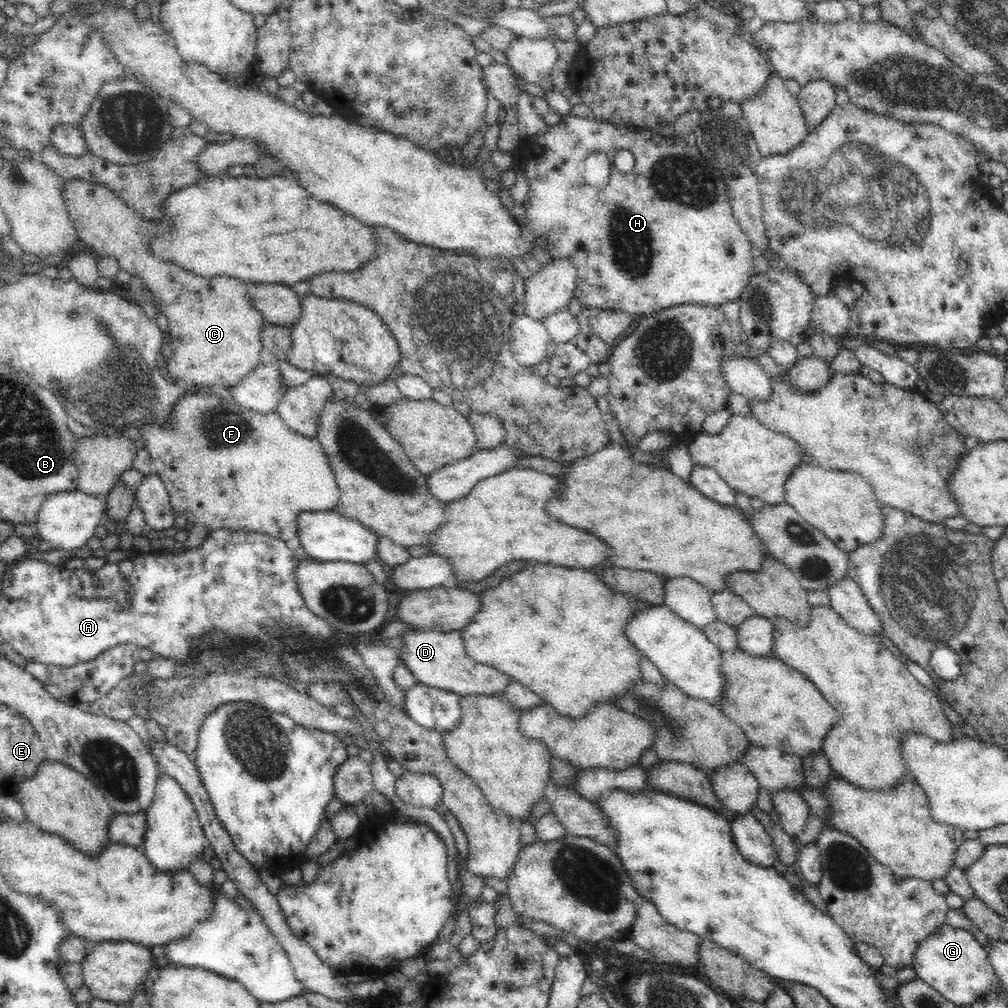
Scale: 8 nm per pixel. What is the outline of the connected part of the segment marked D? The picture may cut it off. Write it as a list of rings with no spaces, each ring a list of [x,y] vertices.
[[[410,628],[401,640],[404,640],[404,650],[397,654],[398,661],[408,667],[420,684],[447,690],[463,697],[472,694],[490,696],[502,693],[512,681],[509,676],[491,665],[480,664],[468,657],[461,631],[436,632]]]

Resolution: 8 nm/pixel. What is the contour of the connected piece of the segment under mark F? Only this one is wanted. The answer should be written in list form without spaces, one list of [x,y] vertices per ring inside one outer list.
[[[205,391],[194,392],[192,394],[186,393],[183,398],[178,399],[174,403],[174,406],[171,408],[171,416],[167,418],[167,421],[163,425],[162,423],[146,424],[144,428],[140,428],[140,436],[146,450],[150,453],[151,466],[153,468],[152,473],[160,477],[170,495],[172,511],[177,516],[179,514],[186,514],[188,522],[194,525],[206,527],[208,535],[213,534],[216,530],[228,529],[228,531],[232,532],[264,532],[270,537],[275,537],[277,540],[287,541],[299,534],[298,523],[300,513],[334,511],[336,508],[335,504],[339,502],[339,485],[336,484],[327,453],[324,452],[320,441],[316,437],[308,438],[294,432],[286,426],[286,423],[284,423],[278,413],[264,414],[254,412],[240,406],[234,399],[230,399],[230,397],[220,398]]]

